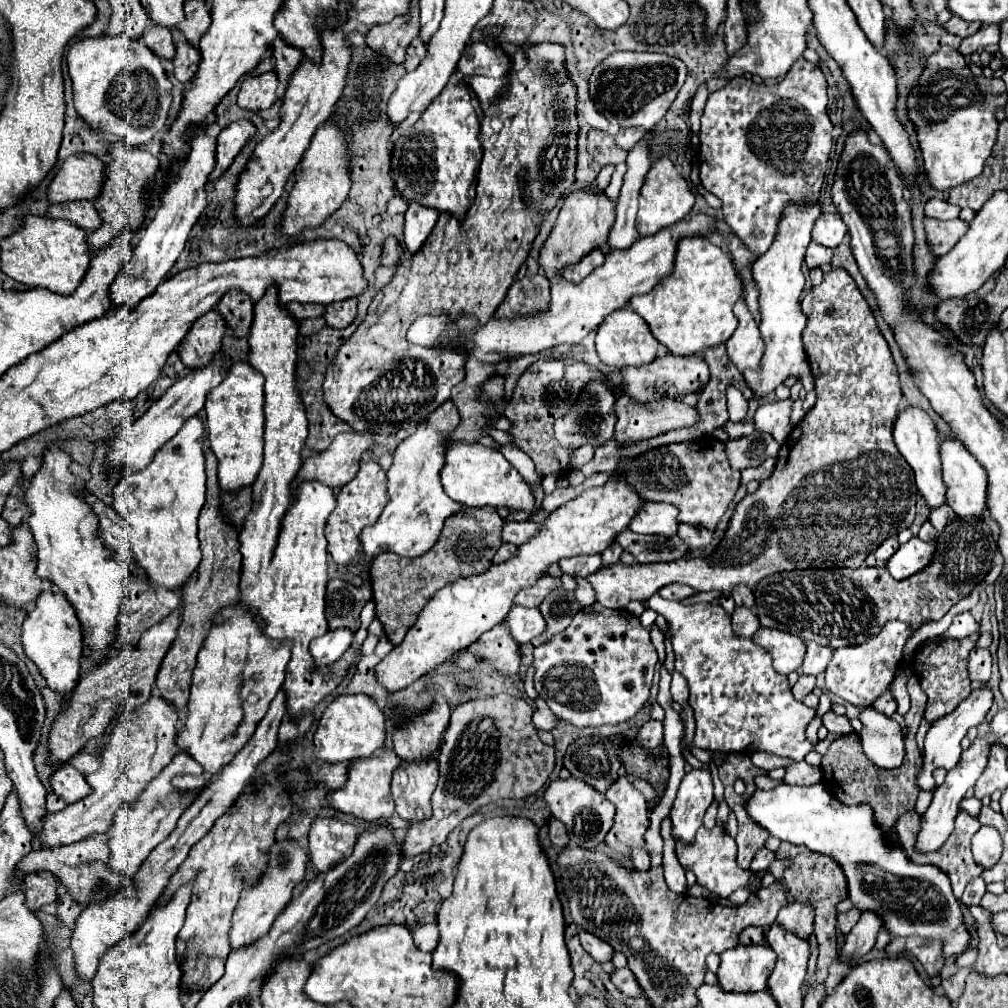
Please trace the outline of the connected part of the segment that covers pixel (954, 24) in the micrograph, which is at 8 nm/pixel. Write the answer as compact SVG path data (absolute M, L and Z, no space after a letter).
M952 16L952 18L944 24L946 32L956 34L956 36L960 36L960 38L966 38L966 36L974 34L980 26L982 26L982 24L978 24L978 22L964 22L964 20L958 20L958 16Z

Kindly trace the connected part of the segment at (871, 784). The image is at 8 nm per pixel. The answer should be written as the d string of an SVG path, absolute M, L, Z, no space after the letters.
M912 676L908 680L908 692L910 692L910 700L912 700L912 708L910 712L904 716L906 722L906 730L908 736L904 738L904 762L900 768L894 770L882 770L874 764L870 764L870 760L864 756L862 746L858 744L858 736L856 734L844 734L838 736L828 752L822 756L822 782L828 788L828 792L832 792L832 796L836 796L840 802L844 804L868 804L876 816L876 824L880 824L882 830L892 830L896 820L906 814L908 810L914 808L916 804L916 796L918 796L918 788L916 788L916 776L918 776L918 768L922 768L922 754L916 748L916 740L912 740L912 736L916 734L924 708L926 708L926 694L922 692L918 678Z

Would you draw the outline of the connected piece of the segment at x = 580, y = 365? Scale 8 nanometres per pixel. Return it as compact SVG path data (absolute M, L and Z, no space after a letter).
M560 358L560 360L538 360L532 366L526 368L526 372L518 378L512 400L502 408L502 416L506 416L514 426L508 430L512 436L514 446L518 446L522 452L526 452L532 462L536 464L536 474L540 478L554 474L564 476L570 470L570 458L576 448L562 446L554 438L554 422L562 418L568 412L568 406L584 392L586 384L590 382L602 382L608 390L614 390L614 382L602 374L600 370L590 370L586 362L572 360L572 358Z

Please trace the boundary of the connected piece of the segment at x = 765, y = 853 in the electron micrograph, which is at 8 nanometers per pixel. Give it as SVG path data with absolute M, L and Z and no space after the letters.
M762 848L762 850L754 856L754 860L752 860L752 864L750 864L750 870L752 870L752 872L762 872L762 870L768 868L768 864L770 864L774 858L776 858L774 852Z

